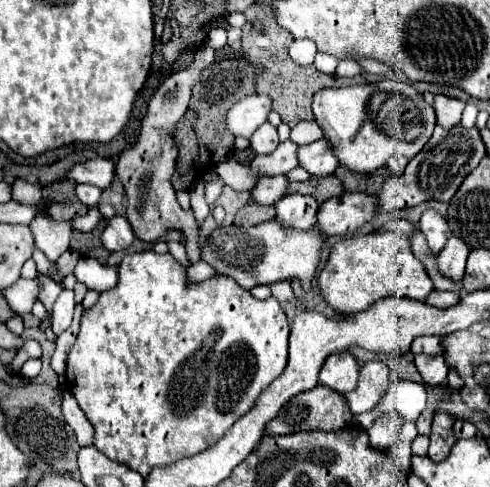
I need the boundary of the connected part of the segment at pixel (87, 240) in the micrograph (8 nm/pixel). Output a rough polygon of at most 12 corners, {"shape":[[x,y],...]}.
{"shape":[[104,221],[90,233],[74,229],[72,249],[84,257],[100,257],[106,263],[110,253],[100,241]]}

